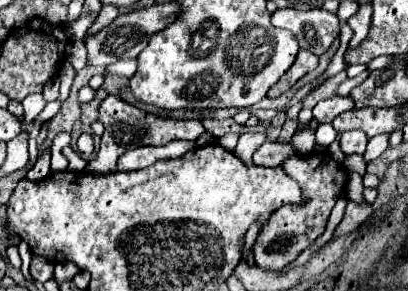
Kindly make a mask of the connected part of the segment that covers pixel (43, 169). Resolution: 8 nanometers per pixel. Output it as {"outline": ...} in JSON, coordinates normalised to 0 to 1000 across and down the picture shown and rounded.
{"outline":[[[110,522],[91,557],[86,557],[86,570],[81,570],[81,584],[76,584],[76,619],[105,619],[105,612],[115,612],[120,598],[125,598],[125,577],[120,577],[120,536],[115,536],[120,522]]]}

